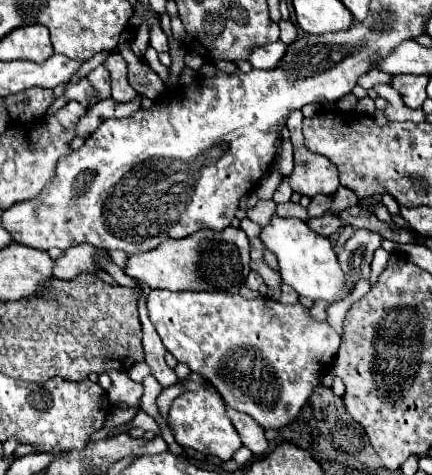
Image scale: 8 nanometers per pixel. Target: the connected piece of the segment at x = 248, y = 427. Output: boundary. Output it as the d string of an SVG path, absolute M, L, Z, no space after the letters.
M228 407L228 417L232 421L232 425L236 427L244 447L248 447L254 455L264 455L268 449L268 441L264 437L264 429L246 413L234 411Z

